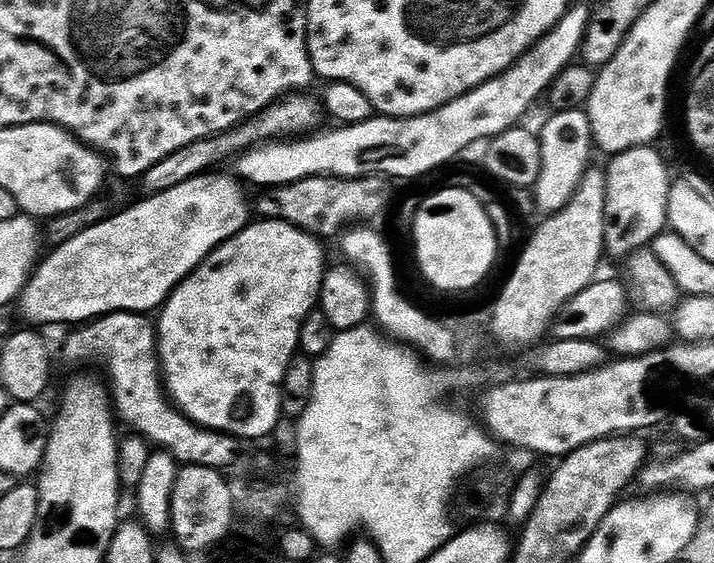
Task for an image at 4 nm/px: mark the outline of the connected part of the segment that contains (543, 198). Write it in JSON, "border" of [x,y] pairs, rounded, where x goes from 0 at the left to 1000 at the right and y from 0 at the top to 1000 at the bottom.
{"border":[[[803,188],[794,197],[780,197],[762,220],[762,229],[755,229],[756,265],[759,266],[759,302],[754,309],[748,329],[751,362],[762,380],[784,377],[807,348],[812,325],[826,297],[832,250],[829,226],[824,215],[822,197]]]}

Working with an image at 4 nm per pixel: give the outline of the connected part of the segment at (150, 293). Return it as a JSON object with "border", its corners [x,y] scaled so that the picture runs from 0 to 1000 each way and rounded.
{"border":[[[287,309],[283,313],[269,313],[261,323],[244,330],[231,341],[203,346],[202,355],[192,362],[185,362],[179,371],[174,369],[151,391],[139,393],[136,398],[125,401],[123,407],[111,414],[108,421],[98,425],[90,435],[74,439],[67,449],[69,455],[52,467],[45,492],[39,496],[39,504],[28,517],[25,542],[28,554],[41,568],[41,577],[56,579],[50,575],[106,575],[116,577],[119,572],[127,572],[141,561],[150,561],[160,554],[189,554],[192,558],[207,558],[214,551],[223,549],[230,535],[241,524],[241,517],[283,467],[284,462],[301,442],[308,439],[314,428],[321,426],[324,419],[333,417],[339,407],[346,405],[350,396],[347,385],[347,348],[342,343],[343,329],[338,325],[329,311],[297,313],[300,309]]]}

